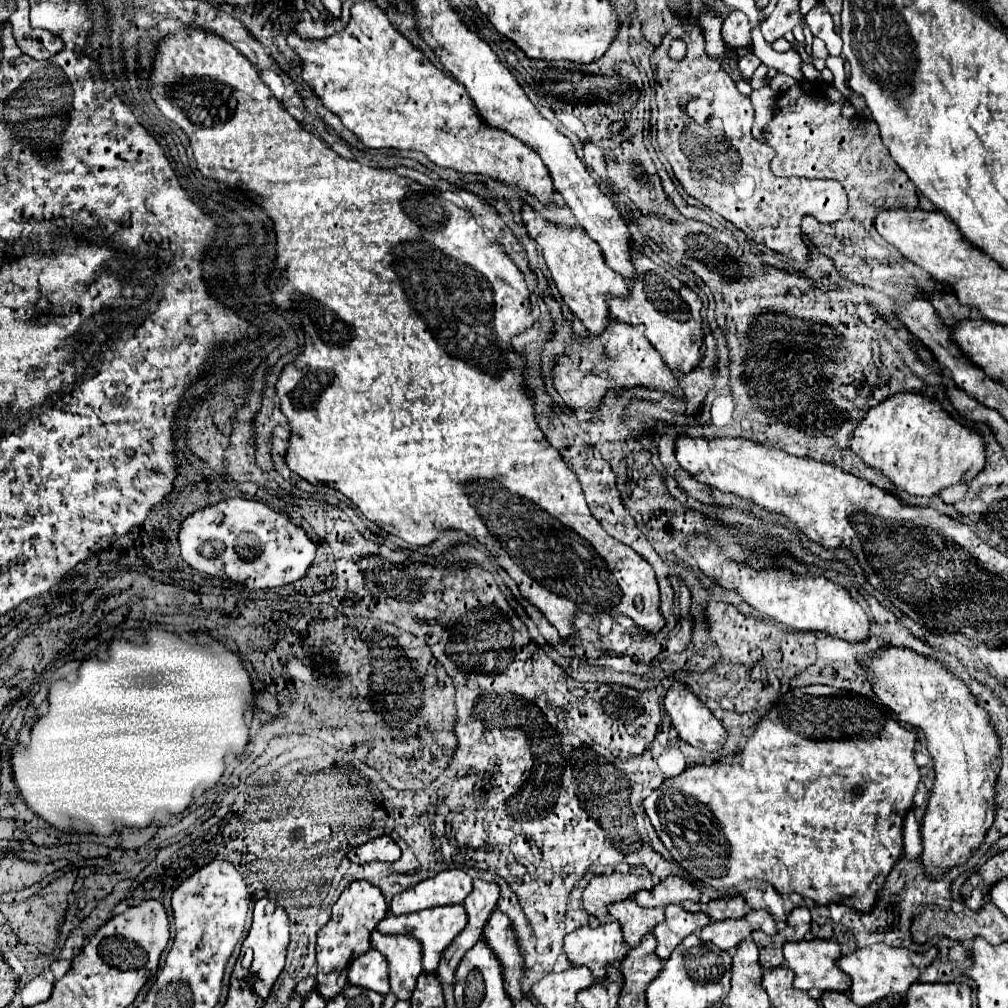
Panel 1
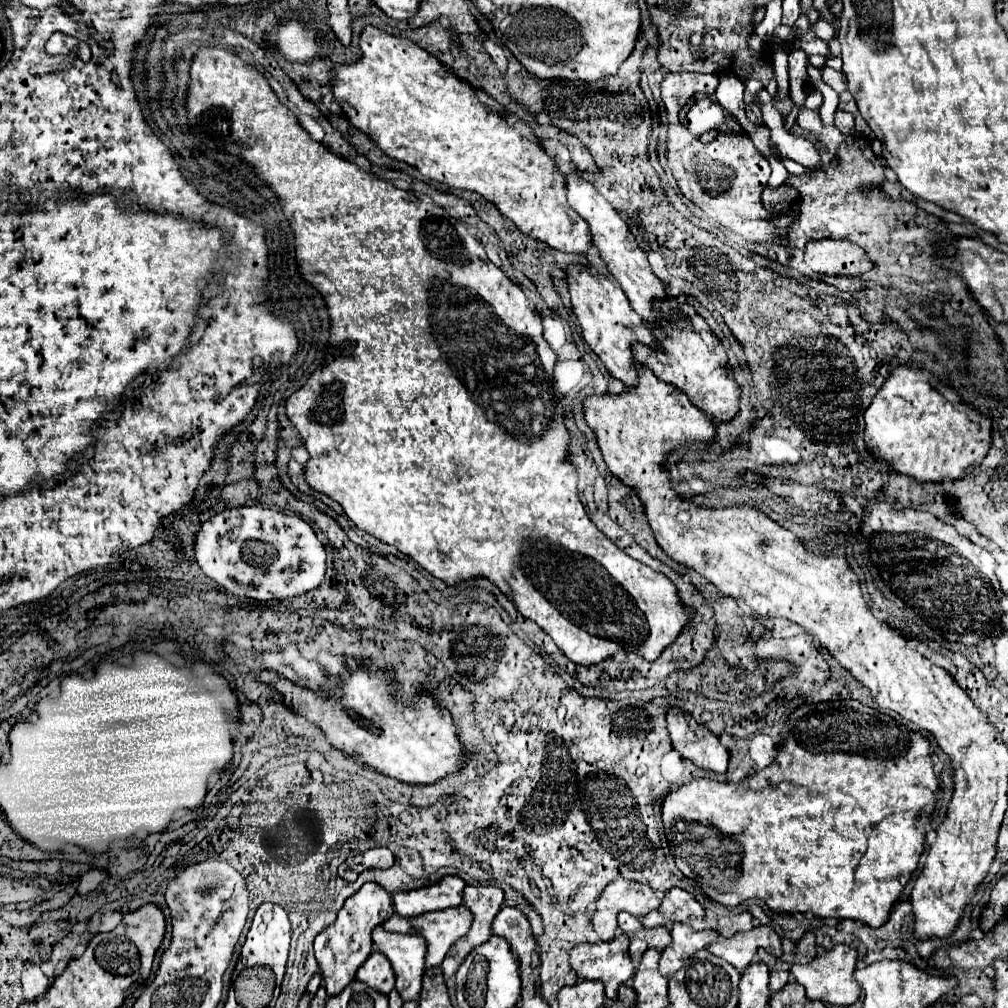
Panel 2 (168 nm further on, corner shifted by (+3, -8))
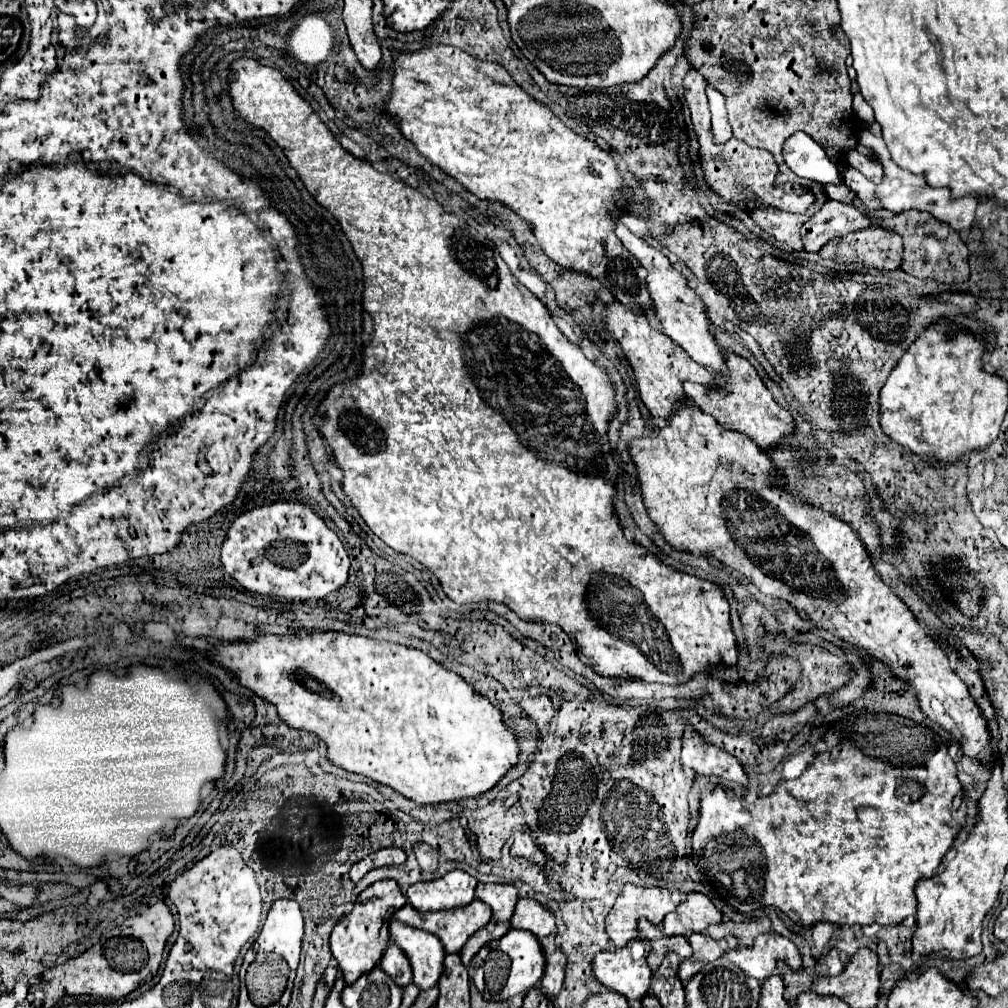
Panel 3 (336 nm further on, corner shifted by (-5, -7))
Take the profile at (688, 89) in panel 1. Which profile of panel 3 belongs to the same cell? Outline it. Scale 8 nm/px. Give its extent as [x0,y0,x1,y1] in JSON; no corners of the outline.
[684,69,778,207]

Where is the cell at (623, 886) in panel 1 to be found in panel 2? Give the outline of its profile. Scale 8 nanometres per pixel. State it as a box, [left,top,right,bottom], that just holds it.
[592,878,660,940]

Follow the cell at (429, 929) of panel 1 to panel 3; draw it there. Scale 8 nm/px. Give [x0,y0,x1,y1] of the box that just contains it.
[394,899,492,953]

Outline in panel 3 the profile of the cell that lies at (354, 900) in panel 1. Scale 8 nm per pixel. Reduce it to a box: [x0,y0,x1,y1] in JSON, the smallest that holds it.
[330,879,408,985]

